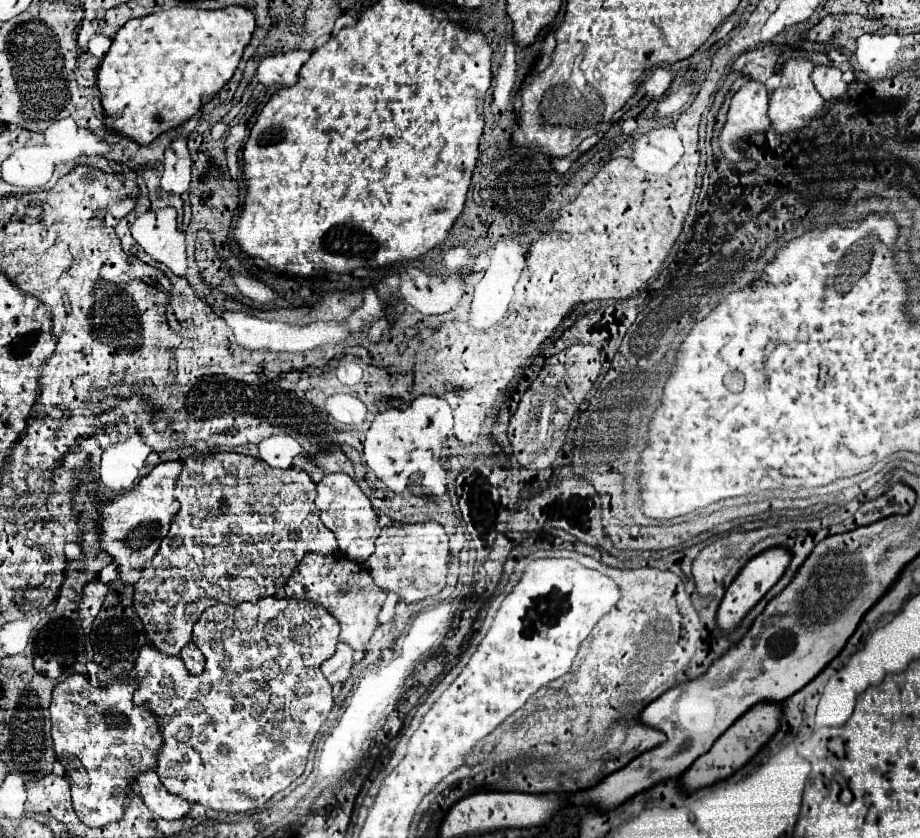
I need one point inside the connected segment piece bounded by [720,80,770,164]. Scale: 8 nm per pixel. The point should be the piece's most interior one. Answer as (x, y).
(747, 114)

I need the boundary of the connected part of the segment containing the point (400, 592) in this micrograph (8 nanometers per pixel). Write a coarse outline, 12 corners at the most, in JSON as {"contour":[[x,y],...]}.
{"contour":[[434,520],[382,528],[366,568],[406,602],[446,586],[448,536]]}

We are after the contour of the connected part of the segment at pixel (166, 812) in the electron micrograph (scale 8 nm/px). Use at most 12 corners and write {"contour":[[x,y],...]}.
{"contour":[[156,772],[134,780],[142,802],[164,820],[180,820],[190,804],[164,790]]}

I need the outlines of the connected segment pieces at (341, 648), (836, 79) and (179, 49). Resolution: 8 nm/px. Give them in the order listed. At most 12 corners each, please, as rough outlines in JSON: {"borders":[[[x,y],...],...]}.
{"borders":[[[340,642],[322,672],[330,684],[344,682],[352,668],[352,650]],[[816,66],[812,82],[824,100],[846,94],[834,66]],[[254,14],[128,20],[96,76],[106,128],[148,146],[232,78]]]}

